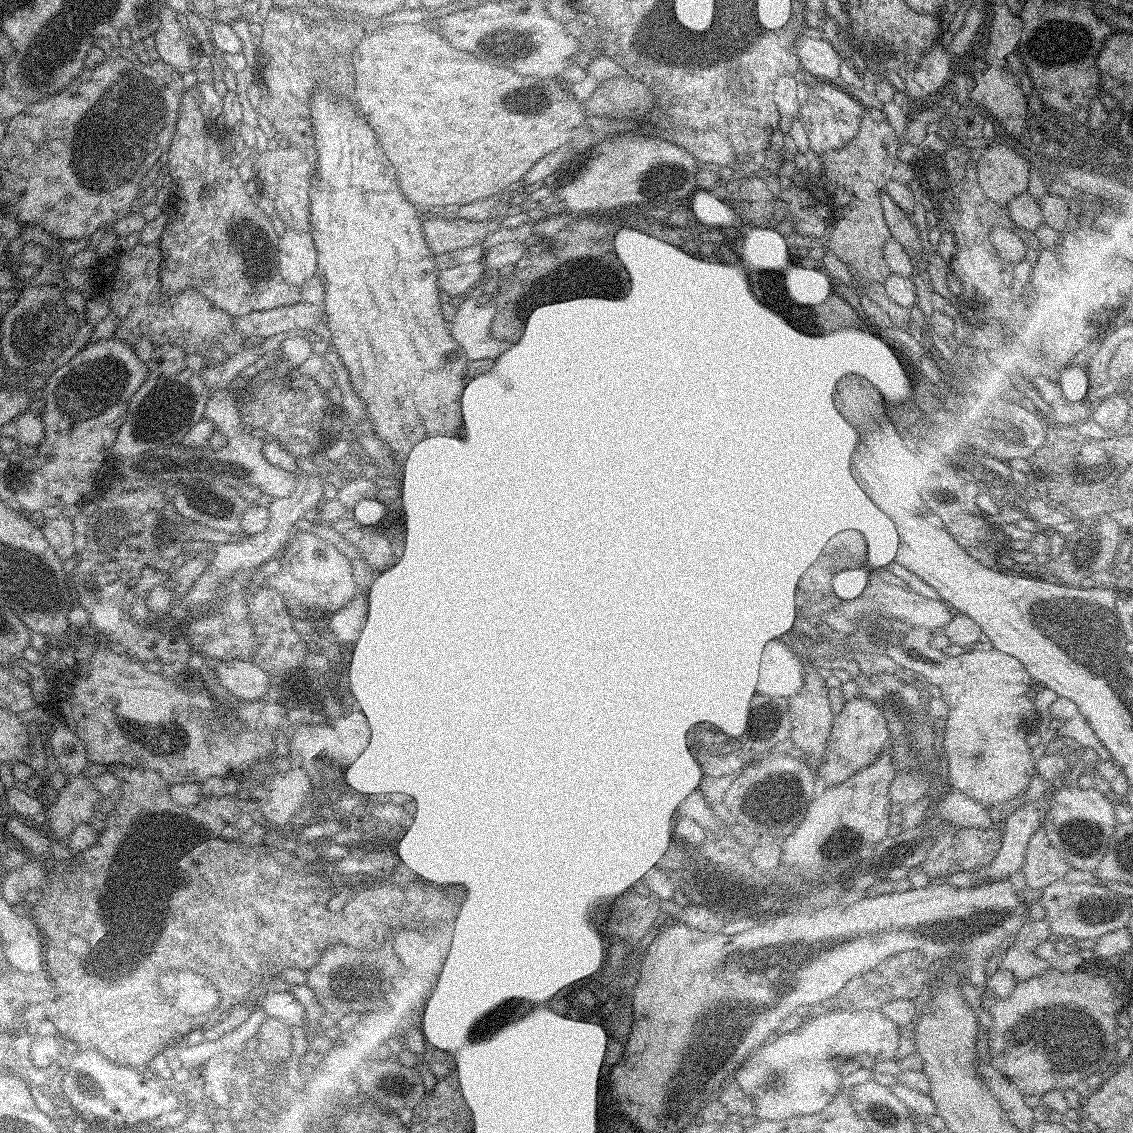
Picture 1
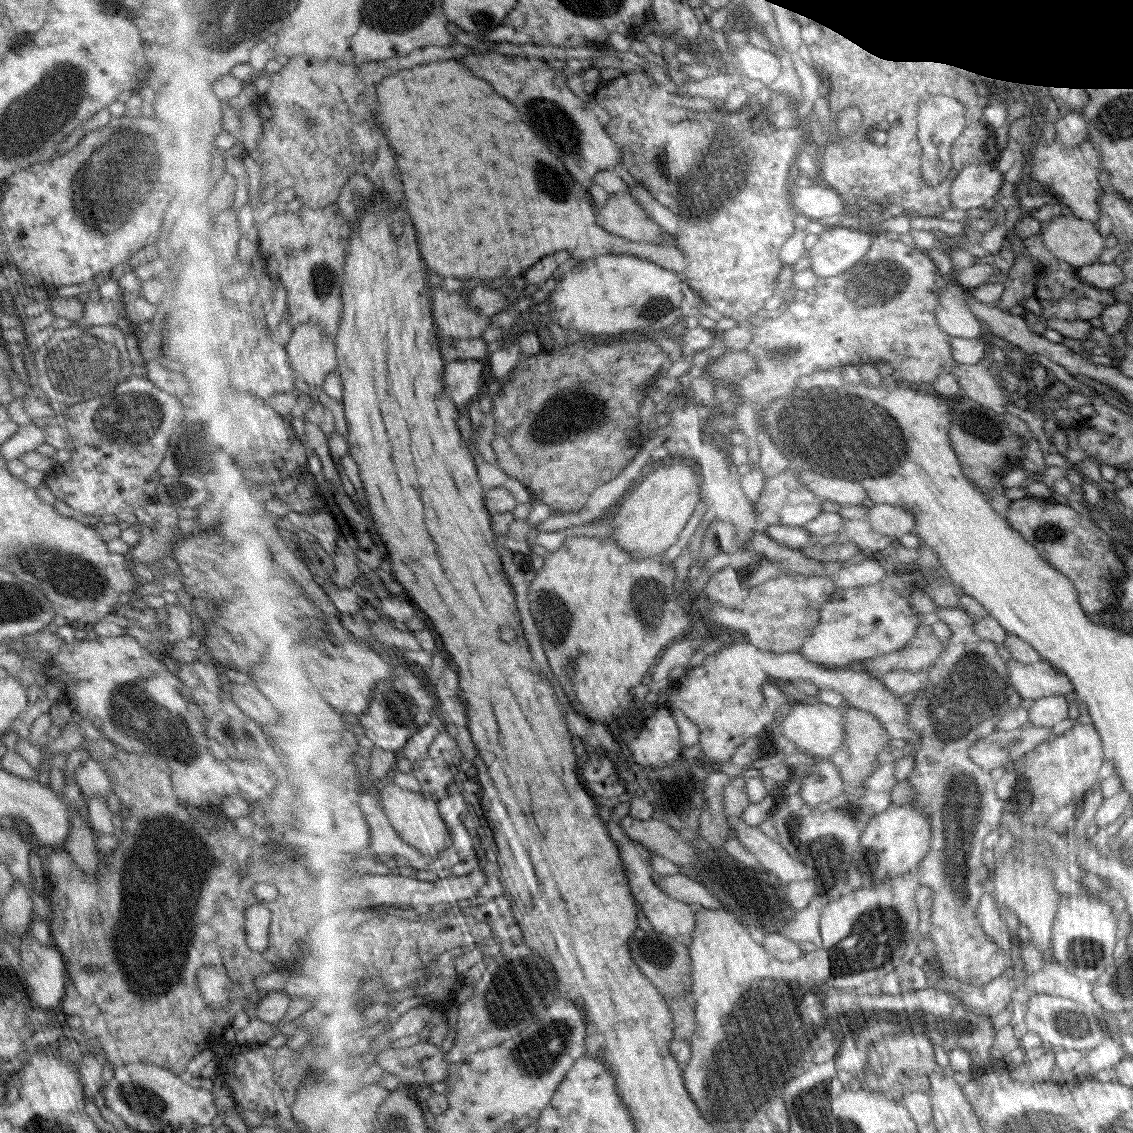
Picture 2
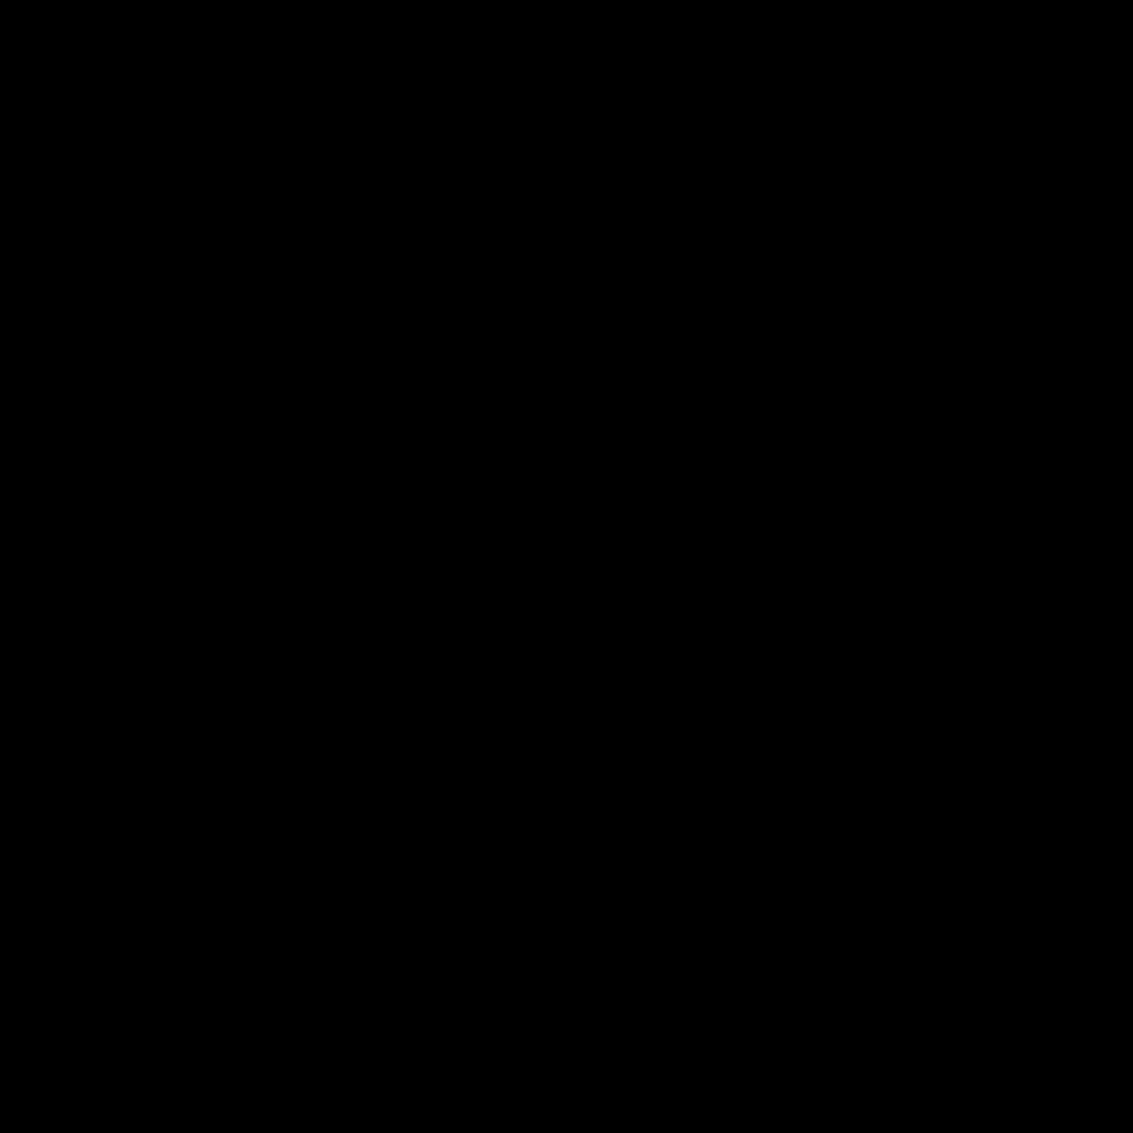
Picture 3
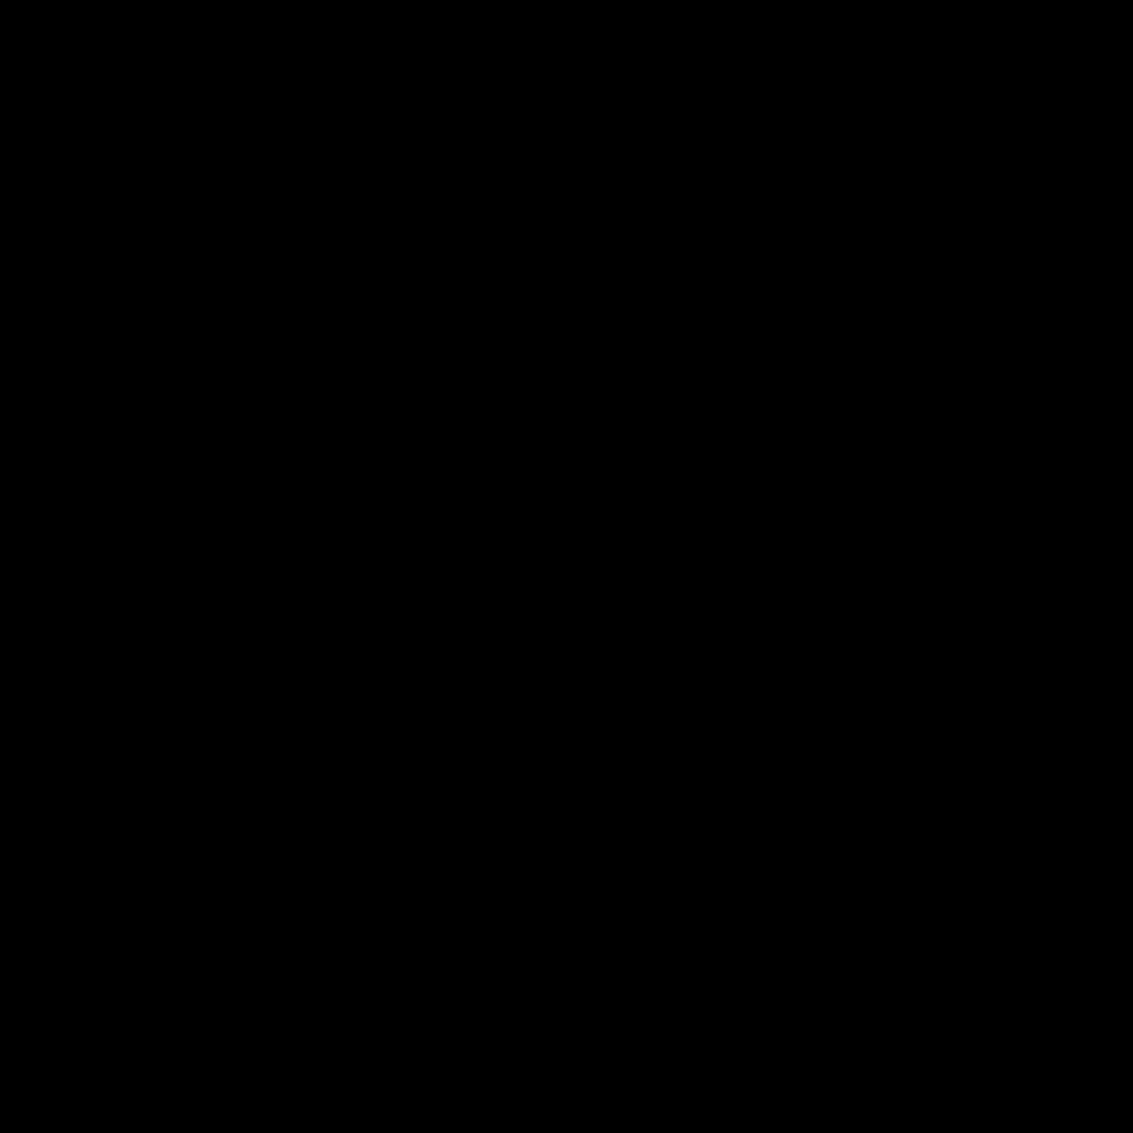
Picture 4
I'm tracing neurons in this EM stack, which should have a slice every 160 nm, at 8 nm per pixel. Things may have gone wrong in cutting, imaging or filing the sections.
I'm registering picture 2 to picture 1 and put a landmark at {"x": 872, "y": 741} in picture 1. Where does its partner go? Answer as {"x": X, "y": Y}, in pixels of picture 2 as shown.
{"x": 921, "y": 825}

